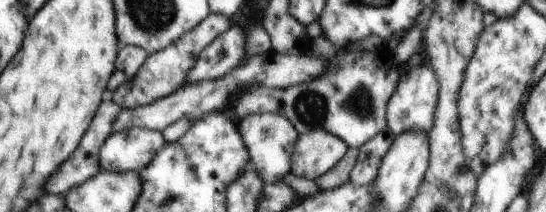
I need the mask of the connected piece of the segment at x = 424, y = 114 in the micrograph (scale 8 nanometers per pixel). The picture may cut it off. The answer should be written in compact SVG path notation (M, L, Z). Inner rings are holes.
M425 61L416 65L399 79L399 86L387 104L387 128L395 136L406 131L426 131L432 128L435 108L439 95L439 84L435 72Z

